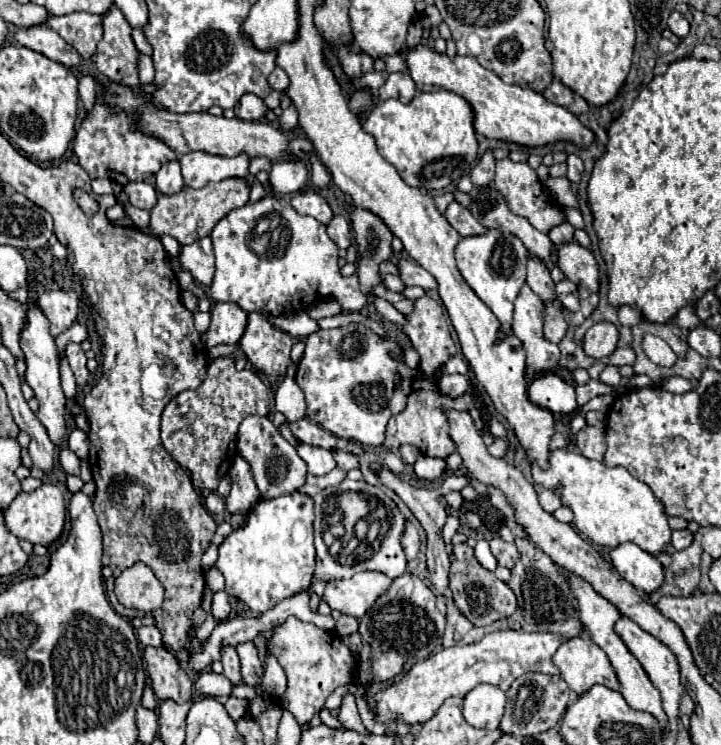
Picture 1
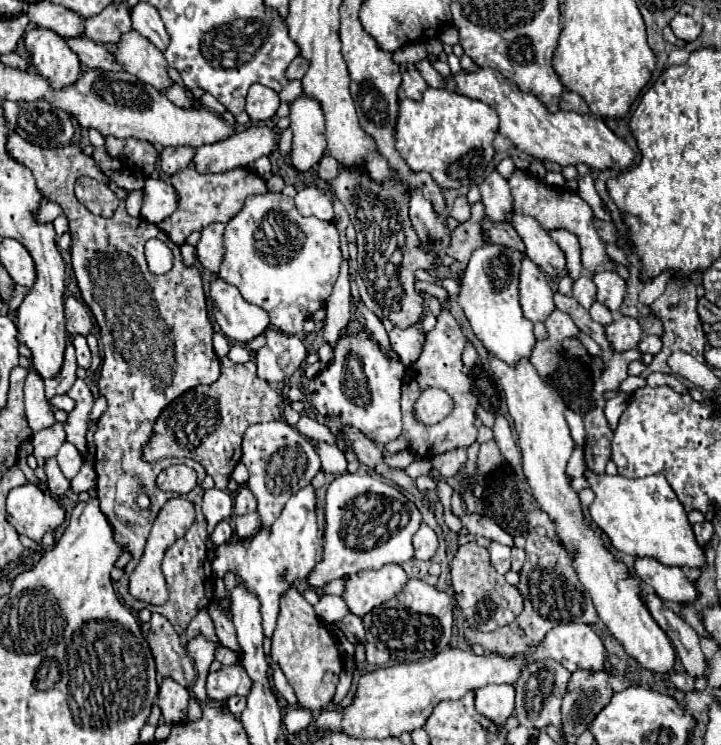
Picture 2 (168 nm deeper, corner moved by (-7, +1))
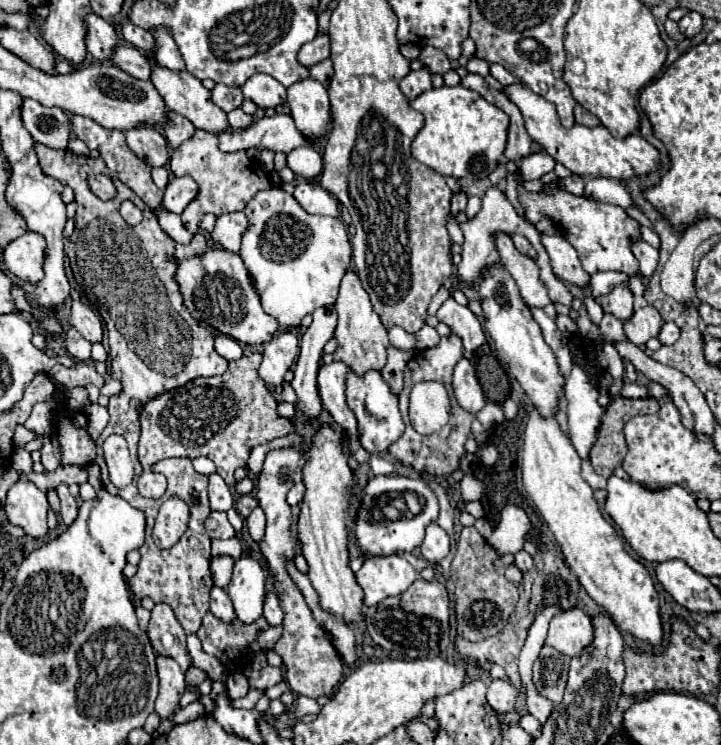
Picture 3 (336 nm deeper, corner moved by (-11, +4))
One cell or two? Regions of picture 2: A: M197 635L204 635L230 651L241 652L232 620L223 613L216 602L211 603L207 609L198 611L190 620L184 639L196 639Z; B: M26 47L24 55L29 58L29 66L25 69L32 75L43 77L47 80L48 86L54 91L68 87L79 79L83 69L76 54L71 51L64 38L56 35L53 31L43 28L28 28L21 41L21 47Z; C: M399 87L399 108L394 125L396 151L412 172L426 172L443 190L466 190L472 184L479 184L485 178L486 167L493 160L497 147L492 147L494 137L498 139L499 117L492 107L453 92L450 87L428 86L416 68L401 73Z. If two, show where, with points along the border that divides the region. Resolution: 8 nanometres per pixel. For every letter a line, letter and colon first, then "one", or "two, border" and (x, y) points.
A: two, border (207, 609), (212, 619), (217, 641)
B: one
C: two, border (429, 86), (422, 93), (419, 100), (412, 98), (399, 100)

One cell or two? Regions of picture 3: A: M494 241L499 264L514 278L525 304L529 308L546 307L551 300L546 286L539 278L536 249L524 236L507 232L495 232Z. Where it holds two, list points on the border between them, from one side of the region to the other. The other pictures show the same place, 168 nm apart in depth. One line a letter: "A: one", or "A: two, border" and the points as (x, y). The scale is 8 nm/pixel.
A: two, border (511, 235), (510, 237), (515, 247), (534, 259)

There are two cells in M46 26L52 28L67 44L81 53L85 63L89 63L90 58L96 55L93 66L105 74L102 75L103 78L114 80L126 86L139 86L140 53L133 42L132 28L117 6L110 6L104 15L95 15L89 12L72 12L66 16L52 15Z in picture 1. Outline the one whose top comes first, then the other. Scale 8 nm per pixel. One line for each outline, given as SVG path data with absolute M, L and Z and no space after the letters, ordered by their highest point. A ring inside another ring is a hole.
M115 5L104 13L102 24L103 38L97 45L93 66L105 74L103 78L138 87L140 53L133 42L131 26Z
M72 12L66 16L51 16L46 26L57 32L67 44L81 53L85 63L96 55L97 45L103 38L104 15Z

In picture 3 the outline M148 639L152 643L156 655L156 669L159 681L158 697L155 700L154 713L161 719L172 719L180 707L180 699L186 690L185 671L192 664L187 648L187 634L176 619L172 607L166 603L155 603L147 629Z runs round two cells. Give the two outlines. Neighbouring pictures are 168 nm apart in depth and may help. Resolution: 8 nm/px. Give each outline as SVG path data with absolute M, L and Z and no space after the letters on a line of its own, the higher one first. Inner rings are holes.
M155 603L147 634L157 655L173 658L182 671L189 669L192 658L187 648L187 634L169 604Z
M156 655L156 669L159 690L154 713L161 719L172 719L175 712L181 709L180 699L186 690L185 671L176 660L162 655Z

